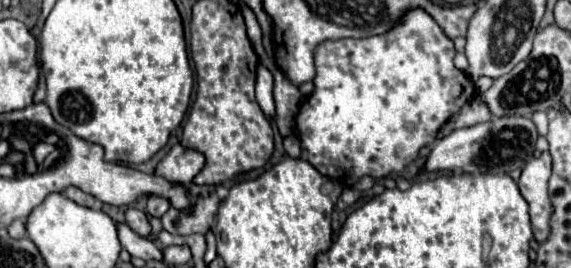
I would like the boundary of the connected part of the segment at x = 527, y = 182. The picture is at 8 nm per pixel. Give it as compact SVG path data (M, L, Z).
M543 152L539 158L533 158L525 164L521 178L517 182L523 198L529 204L531 226L537 242L547 240L549 236L549 218L553 212L553 206L547 194L549 176L551 176L551 156L549 152Z

